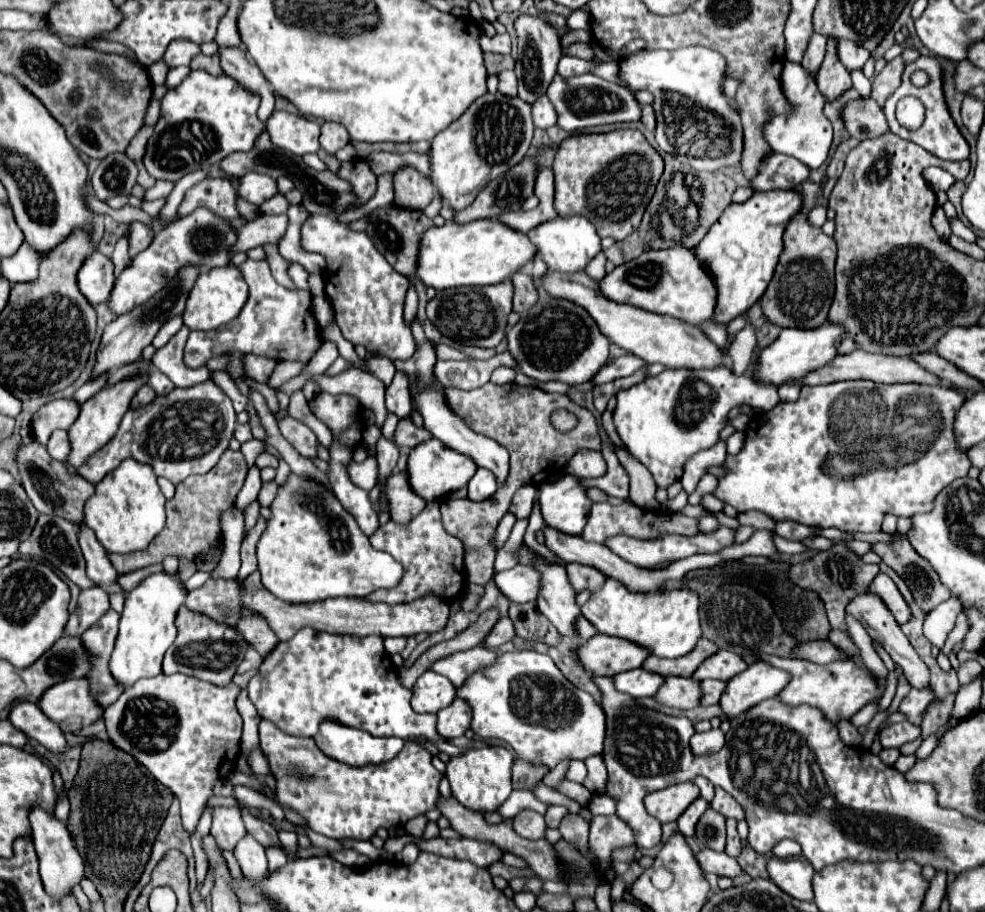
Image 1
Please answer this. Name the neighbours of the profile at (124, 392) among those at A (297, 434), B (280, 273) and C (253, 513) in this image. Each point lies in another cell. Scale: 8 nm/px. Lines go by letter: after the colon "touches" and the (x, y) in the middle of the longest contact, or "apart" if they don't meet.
A: apart
B: apart
C: apart

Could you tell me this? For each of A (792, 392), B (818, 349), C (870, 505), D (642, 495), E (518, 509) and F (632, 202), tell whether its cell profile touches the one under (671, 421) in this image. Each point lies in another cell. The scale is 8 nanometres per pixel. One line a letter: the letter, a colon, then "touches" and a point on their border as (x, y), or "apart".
A: touches (778, 394)
B: touches (760, 381)
C: touches (770, 408)
D: touches (643, 466)
E: apart
F: apart

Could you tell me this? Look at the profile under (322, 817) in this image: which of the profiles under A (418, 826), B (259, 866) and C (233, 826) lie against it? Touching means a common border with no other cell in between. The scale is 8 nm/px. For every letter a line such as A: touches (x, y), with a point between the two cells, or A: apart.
A: touches (412, 818)
B: apart
C: apart

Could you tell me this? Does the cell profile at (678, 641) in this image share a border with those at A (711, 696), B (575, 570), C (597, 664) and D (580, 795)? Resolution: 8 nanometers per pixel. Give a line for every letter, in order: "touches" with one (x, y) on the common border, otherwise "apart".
A: apart
B: touches (601, 587)
C: touches (627, 640)
D: apart

